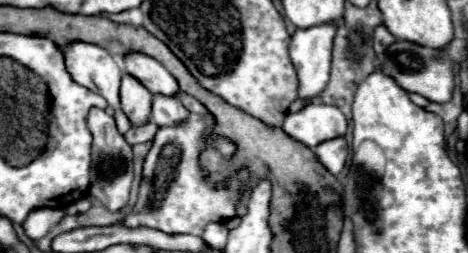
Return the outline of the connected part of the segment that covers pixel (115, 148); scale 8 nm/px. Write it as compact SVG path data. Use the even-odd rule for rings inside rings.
M92 108L88 114L88 128L94 136L92 142L92 170L90 170L90 194L102 202L108 210L116 212L128 202L130 184L132 184L132 148L126 144L124 136L118 134L114 118L100 108Z

